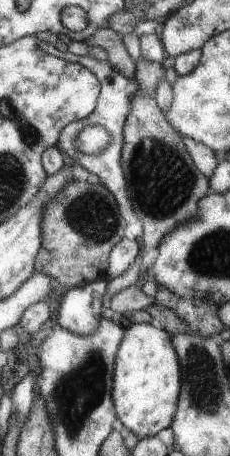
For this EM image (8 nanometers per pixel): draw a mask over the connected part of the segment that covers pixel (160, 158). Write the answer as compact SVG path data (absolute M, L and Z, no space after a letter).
M145 93L136 96L133 111L126 125L126 144L123 163L128 179L128 192L132 199L135 214L142 221L144 248L155 249L184 223L193 221L200 214L200 203L204 197L213 192L210 177L197 165L182 133L170 122L168 115L160 106L157 95L147 97Z

